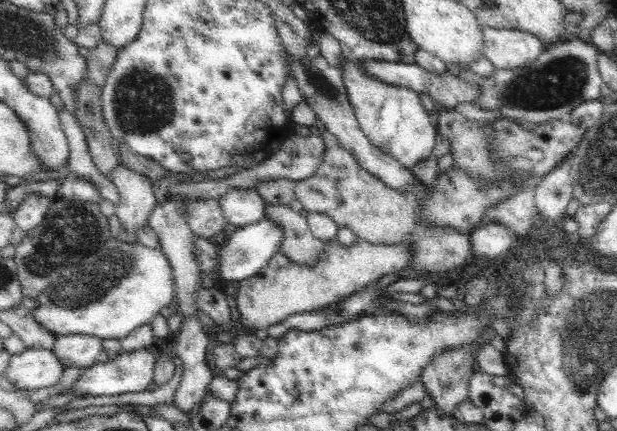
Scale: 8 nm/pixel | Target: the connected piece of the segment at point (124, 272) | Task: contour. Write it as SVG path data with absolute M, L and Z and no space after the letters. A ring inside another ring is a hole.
M113 237L109 238L103 243L101 248L97 248L93 254L82 258L79 264L73 265L72 267L67 267L64 269L60 275L57 277L56 281L49 283L49 286L39 294L36 298L37 307L30 311L34 320L36 320L43 328L49 330L49 332L58 336L65 335L89 335L96 336L97 338L123 338L127 336L132 330L135 330L138 326L142 324L149 323L153 320L155 315L159 315L159 310L165 308L165 306L174 307L175 296L174 296L174 273L171 270L171 265L167 260L167 257L163 254L161 248L147 248L143 246L140 242L137 243L127 243Z

